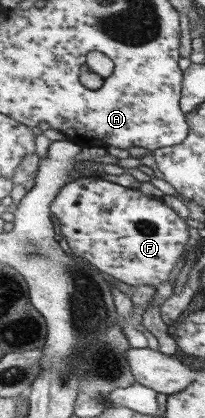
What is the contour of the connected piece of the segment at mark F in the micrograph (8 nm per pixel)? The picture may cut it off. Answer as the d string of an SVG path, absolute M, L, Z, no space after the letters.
M78 178L65 185L53 201L52 212L61 224L62 239L67 241L74 255L127 285L157 287L163 281L169 281L167 277L171 269L175 269L175 261L181 261L181 255L189 243L189 227L171 207L159 199L147 197L139 189L128 189L99 178Z

